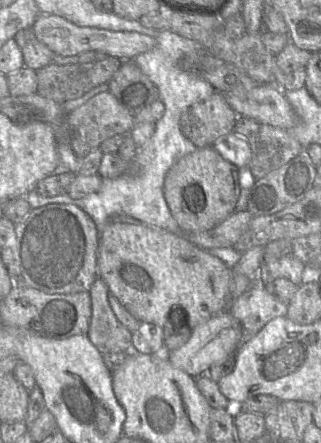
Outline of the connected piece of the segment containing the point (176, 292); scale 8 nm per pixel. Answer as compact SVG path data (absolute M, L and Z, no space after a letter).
M108 221L99 235L98 257L97 257L98 276L102 278L108 286L109 292L113 294L120 303L140 322L148 322L164 327L168 321L184 320L190 329L194 329L199 324L207 321L214 315L225 311L228 307L228 295L230 287L230 279L232 277L231 269L219 259L211 255L207 250L194 245L187 237L174 234L163 228L137 221L135 223Z

